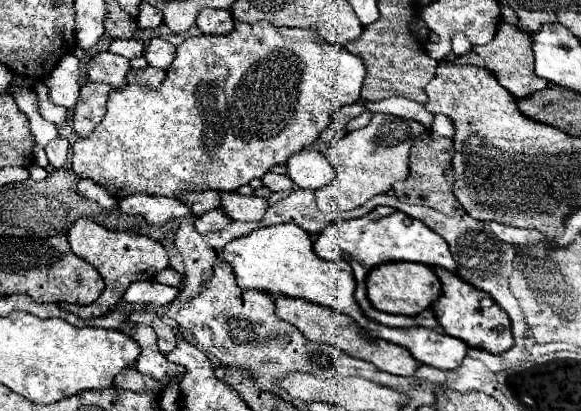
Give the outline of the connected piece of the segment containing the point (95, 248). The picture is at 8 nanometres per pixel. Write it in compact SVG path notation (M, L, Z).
M79 218L67 238L71 244L71 252L83 260L87 260L91 266L95 266L95 270L99 272L99 276L105 280L105 290L99 296L99 300L95 300L89 306L71 306L65 304L65 310L81 316L81 318L95 318L95 316L103 316L109 310L113 310L113 306L121 300L123 292L129 288L131 282L137 280L153 280L153 276L169 266L169 256L165 252L165 248L161 246L161 242L157 240L131 240L131 234L135 232L111 232L99 224L95 224L93 220L85 220Z

